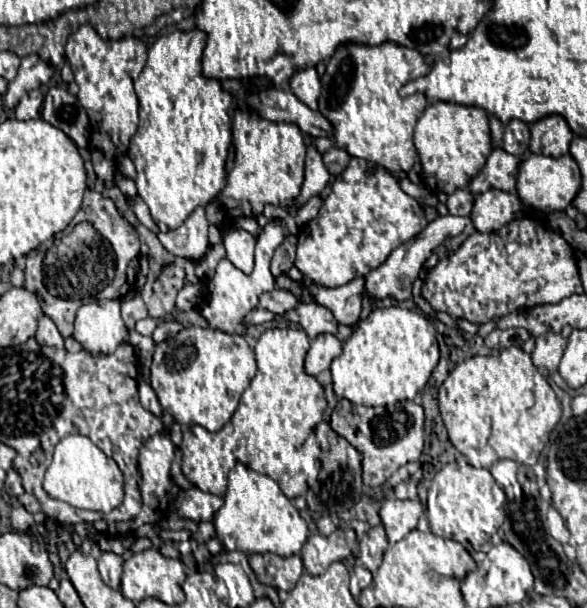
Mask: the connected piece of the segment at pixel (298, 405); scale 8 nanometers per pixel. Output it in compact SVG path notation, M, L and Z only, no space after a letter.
M294 328L266 330L258 338L258 344L254 348L258 372L252 378L246 392L242 394L238 410L234 412L230 422L220 432L208 432L206 428L196 424L182 426L182 432L184 432L184 442L180 446L180 452L184 454L182 474L188 478L190 484L200 488L202 492L224 496L228 472L234 468L236 462L242 462L250 466L254 472L272 478L288 498L306 494L306 490L310 488L310 482L317 483L320 471L320 462L318 462L320 444L316 442L314 428L322 420L326 398L324 398L324 388L318 384L318 380L304 372L304 356L308 352L308 342L310 340L306 332L302 330L294 330Z

